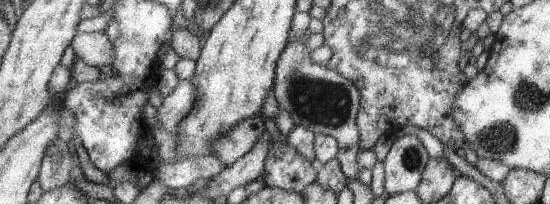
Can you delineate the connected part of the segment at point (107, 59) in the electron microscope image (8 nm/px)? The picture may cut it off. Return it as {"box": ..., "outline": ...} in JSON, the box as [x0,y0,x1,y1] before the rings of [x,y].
{"box":[71,32,114,69],"outline":[[[76,32],[71,41],[76,59],[82,59],[86,65],[102,69],[114,65],[112,42],[104,32]]]}

